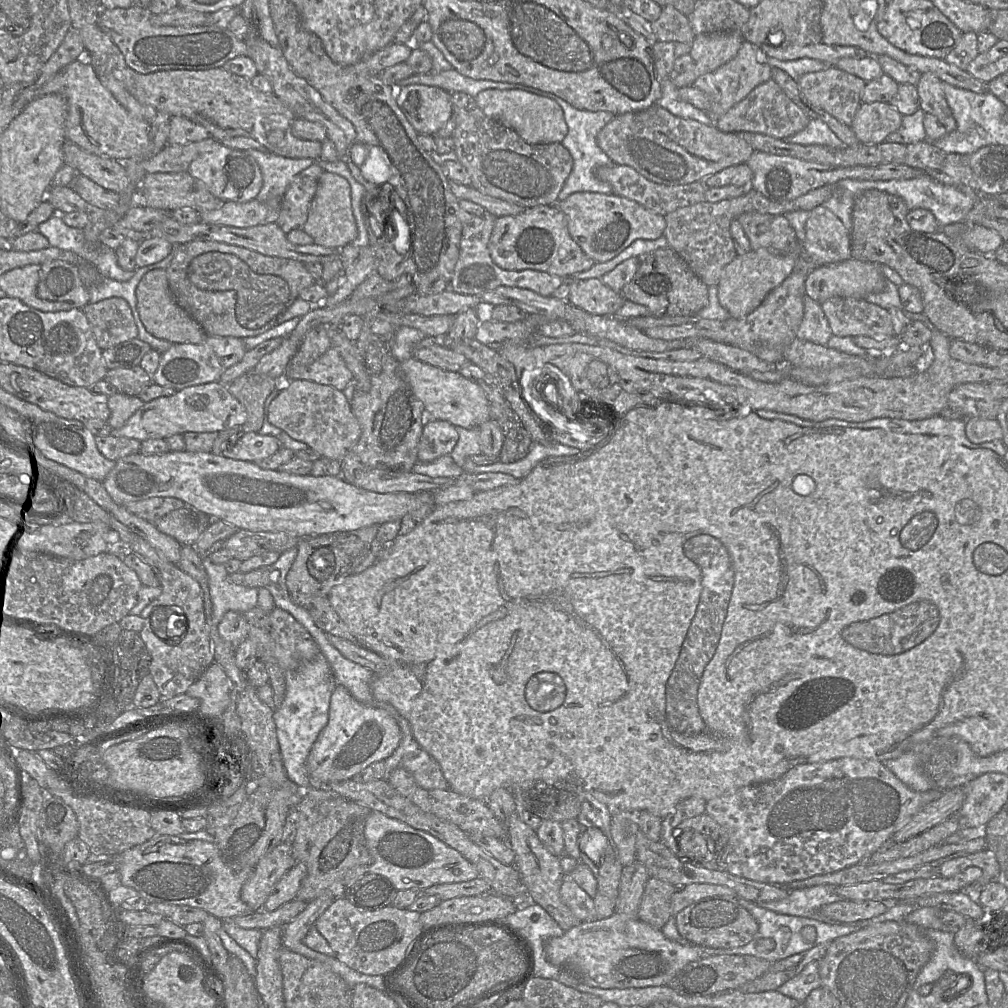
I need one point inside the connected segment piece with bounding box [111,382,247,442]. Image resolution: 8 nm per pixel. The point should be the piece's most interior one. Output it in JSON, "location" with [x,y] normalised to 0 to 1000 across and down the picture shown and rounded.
{"location":[208,404]}

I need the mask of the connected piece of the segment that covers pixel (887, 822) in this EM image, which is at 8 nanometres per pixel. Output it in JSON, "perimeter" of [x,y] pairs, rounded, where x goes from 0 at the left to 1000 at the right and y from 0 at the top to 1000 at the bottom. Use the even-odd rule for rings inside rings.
{"perimeter":[[[837,751],[794,758],[770,774],[743,779],[700,796],[699,807],[722,826],[719,863],[750,875],[781,878],[860,854],[887,826],[938,785],[908,785],[870,754]]]}

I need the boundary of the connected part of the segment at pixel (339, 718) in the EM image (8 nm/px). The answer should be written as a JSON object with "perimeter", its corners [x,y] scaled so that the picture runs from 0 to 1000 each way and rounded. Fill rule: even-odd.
{"perimeter":[[[334,679],[327,694],[325,717],[305,752],[308,781],[326,781],[328,777],[351,772],[369,757],[387,751],[398,733],[398,723],[385,704],[359,698],[342,682]]]}

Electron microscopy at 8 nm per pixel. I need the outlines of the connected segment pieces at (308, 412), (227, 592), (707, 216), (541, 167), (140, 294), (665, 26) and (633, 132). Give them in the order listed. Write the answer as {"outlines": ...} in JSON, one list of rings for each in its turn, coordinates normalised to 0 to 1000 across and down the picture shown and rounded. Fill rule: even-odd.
{"outlines":[[[[288,377],[270,397],[266,407],[267,419],[284,429],[289,435],[304,439],[318,453],[337,457],[358,432],[358,424],[348,407],[348,401],[340,388],[327,382],[307,377]]],[[[208,553],[201,556],[206,570],[212,619],[217,619],[226,606],[243,609],[255,601],[256,583],[230,578],[223,561],[212,560]]],[[[817,184],[783,199],[766,199],[749,188],[742,186],[730,196],[713,200],[694,200],[674,206],[660,213],[661,226],[658,233],[663,244],[673,251],[688,270],[703,285],[713,282],[717,267],[732,253],[724,231],[724,222],[739,210],[779,213],[790,208],[805,209],[816,203],[826,192],[826,184]]],[[[460,91],[446,94],[451,116],[450,149],[465,172],[466,185],[520,206],[551,202],[568,167],[565,151],[557,142],[525,143],[509,128],[482,115],[470,96]]],[[[152,267],[146,270],[135,286],[136,306],[145,327],[152,333],[172,341],[197,341],[206,332],[183,307],[174,299],[167,282],[165,267]]],[[[657,7],[655,17],[645,24],[645,31],[653,41],[678,42],[687,44],[689,34],[684,19],[670,7]]],[[[650,103],[610,116],[592,133],[592,144],[608,162],[629,167],[642,178],[659,184],[695,180],[718,167],[740,162],[749,150],[730,131],[716,131],[709,124],[668,114]]]]}

